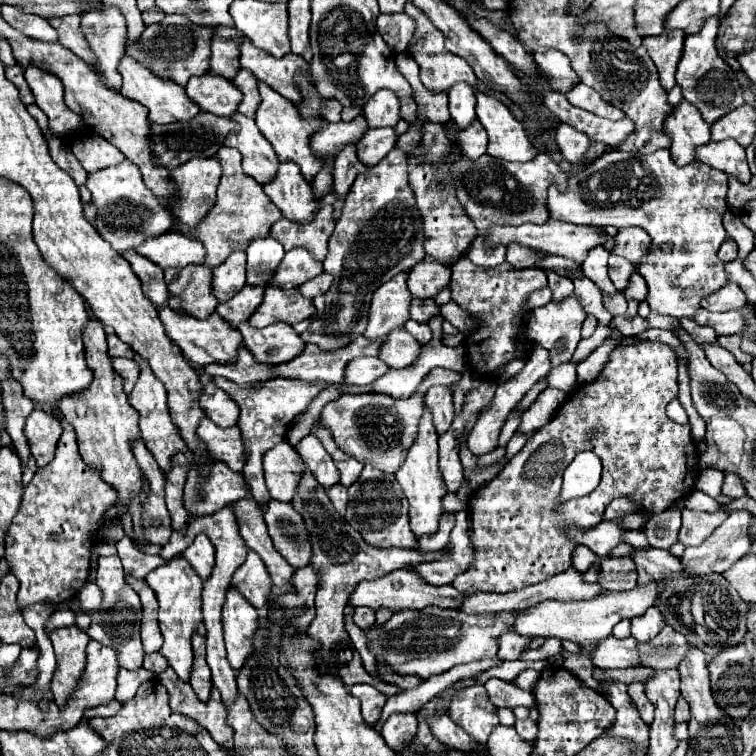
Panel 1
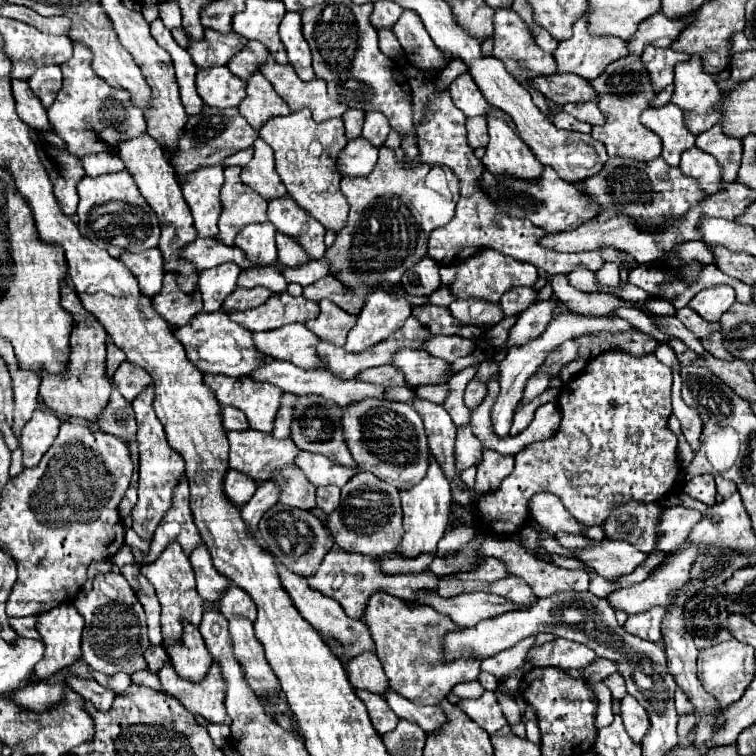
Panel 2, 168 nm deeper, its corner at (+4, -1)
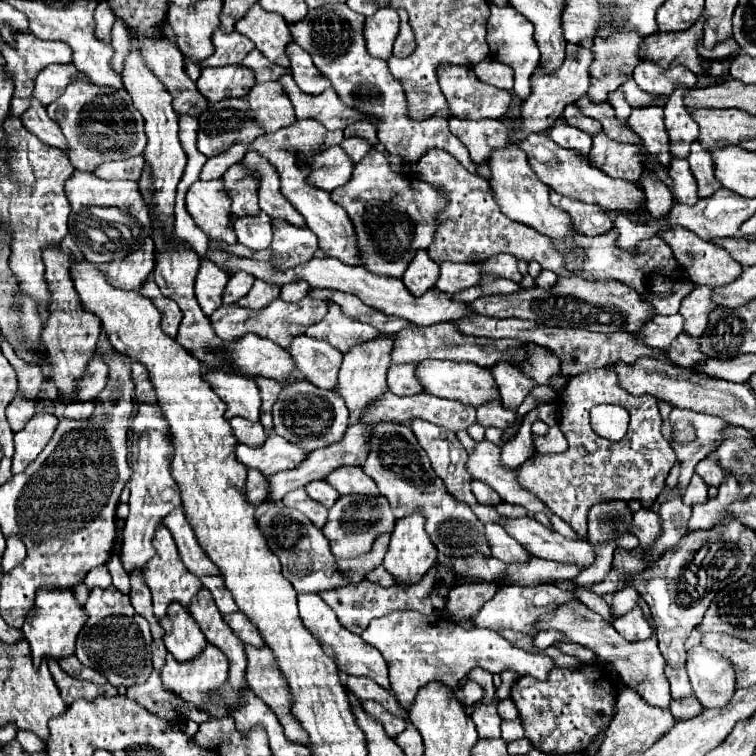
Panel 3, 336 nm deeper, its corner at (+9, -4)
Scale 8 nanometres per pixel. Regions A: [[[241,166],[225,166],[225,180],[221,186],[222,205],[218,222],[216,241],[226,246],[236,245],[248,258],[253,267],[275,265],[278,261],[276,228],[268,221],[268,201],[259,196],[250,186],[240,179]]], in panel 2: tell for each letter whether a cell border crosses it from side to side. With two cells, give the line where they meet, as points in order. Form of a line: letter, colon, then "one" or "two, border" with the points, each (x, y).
A: two, border (268, 221), (245, 224), (235, 235), (235, 244)

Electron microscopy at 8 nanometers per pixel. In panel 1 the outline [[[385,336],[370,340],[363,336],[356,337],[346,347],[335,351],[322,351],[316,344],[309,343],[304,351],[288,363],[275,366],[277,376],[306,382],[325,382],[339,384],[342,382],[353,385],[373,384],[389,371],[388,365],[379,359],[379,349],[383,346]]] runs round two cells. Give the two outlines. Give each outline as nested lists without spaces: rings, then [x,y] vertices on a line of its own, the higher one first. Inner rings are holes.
[[[363,336],[356,337],[346,347],[335,349],[335,351],[322,351],[316,344],[309,343],[306,345],[304,351],[295,359],[291,359],[288,363],[282,363],[275,366],[277,376],[283,378],[291,378],[294,380],[301,380],[306,382],[325,382],[327,384],[339,384],[344,382],[345,370],[352,360],[363,356],[376,357],[379,355],[379,349],[383,346],[385,336],[370,340]]]
[[[363,356],[352,360],[345,370],[344,382],[353,385],[373,384],[389,371],[388,365],[378,356]]]

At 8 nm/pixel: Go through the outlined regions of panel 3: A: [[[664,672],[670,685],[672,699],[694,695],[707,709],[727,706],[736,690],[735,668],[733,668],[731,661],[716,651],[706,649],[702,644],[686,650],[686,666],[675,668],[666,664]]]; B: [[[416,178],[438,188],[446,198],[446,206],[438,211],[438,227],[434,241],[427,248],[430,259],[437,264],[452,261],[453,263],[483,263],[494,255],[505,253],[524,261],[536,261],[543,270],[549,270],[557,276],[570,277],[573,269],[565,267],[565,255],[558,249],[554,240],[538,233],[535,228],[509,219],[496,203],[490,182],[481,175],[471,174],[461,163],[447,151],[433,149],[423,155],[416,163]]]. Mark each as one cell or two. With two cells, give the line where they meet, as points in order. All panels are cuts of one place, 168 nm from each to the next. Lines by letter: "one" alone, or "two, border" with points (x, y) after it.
A: two, border (686, 666), (685, 670), (694, 694)
B: one

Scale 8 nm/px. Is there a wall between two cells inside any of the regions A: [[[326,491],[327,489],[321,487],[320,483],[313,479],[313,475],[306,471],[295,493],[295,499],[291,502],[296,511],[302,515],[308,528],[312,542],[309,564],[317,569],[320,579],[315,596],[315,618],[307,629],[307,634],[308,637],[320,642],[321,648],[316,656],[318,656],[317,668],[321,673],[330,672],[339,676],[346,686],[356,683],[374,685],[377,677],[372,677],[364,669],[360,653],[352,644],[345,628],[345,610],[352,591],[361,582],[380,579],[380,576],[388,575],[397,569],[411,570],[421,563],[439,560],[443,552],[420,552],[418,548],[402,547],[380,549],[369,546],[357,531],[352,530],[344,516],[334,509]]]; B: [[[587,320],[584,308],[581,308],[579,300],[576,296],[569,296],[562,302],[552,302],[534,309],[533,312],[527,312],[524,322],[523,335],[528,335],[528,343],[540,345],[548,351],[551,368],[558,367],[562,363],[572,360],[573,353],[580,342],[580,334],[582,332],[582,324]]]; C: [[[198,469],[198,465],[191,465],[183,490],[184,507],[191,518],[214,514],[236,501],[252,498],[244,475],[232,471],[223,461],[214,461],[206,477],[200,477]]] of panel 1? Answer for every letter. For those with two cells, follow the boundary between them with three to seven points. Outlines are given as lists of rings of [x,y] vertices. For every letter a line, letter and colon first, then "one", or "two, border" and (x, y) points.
A: one
B: one
C: one

